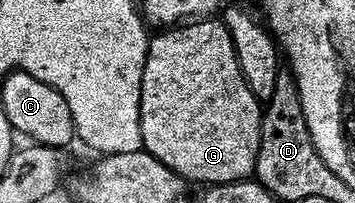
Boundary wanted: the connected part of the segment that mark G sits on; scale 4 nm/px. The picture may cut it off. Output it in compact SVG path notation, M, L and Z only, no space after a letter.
M202 17L170 26L168 29L158 30L156 34L149 41L149 52L143 65L143 81L141 82L141 142L144 150L151 152L159 161L163 161L163 165L170 167L182 179L186 181L194 179L197 185L250 178L257 170L263 107L255 97L255 93L251 93L251 89L247 89L247 81L243 81L243 73L239 69L239 61L235 57L235 45L231 45L231 33L225 28L224 22L217 17Z

